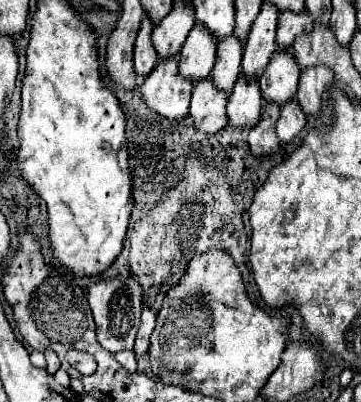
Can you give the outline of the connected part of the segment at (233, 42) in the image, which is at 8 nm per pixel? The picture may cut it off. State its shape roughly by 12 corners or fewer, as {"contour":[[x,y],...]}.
{"contour":[[227,36],[217,44],[211,72],[227,96],[241,74],[243,42]]}

